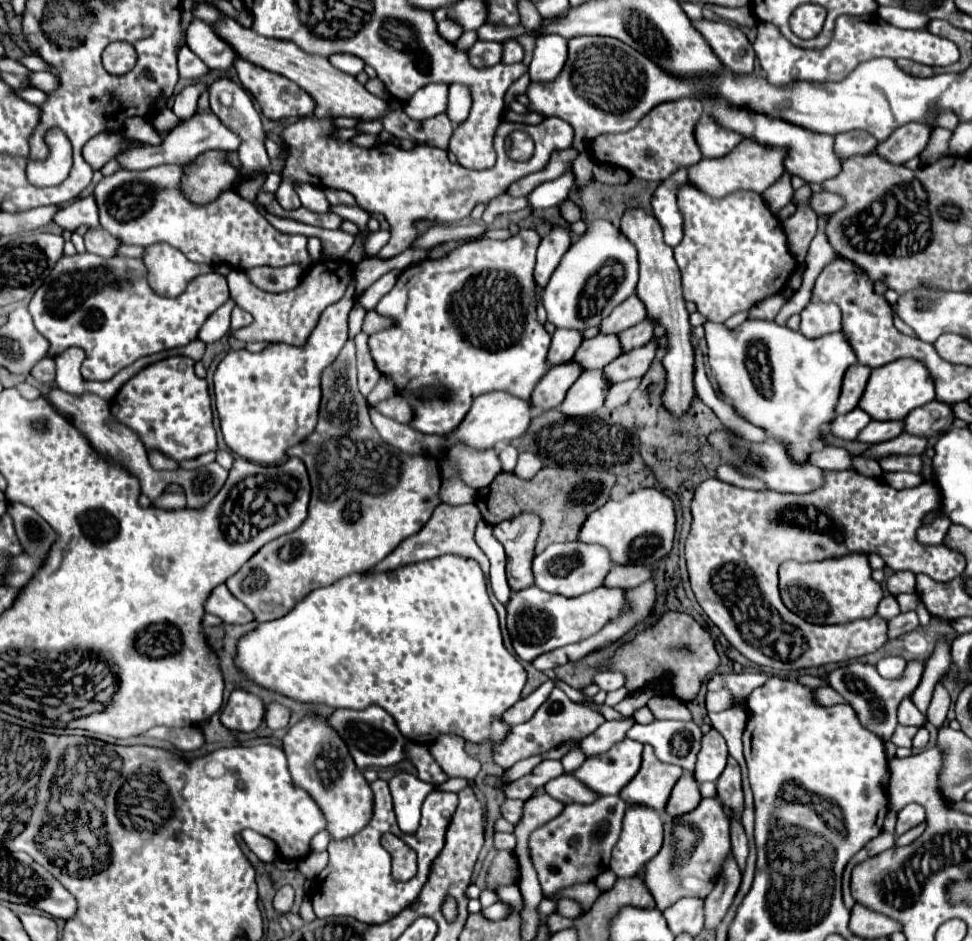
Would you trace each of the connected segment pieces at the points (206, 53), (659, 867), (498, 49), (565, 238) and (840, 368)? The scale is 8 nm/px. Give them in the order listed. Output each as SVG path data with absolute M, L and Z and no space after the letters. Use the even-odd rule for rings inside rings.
M192 20L186 32L186 46L208 66L208 68L218 68L218 70L228 70L234 66L234 60L238 58L230 46L214 34L214 30L200 22Z
M704 798L696 810L692 810L684 816L666 820L664 846L642 870L642 874L644 874L642 880L648 888L648 892L654 896L656 908L666 910L668 906L672 906L676 900L680 900L684 896L706 898L712 892L714 882L720 876L730 850L732 850L732 846L730 846L730 816L724 812L722 804L716 798ZM688 832L694 832L694 836L696 836L694 844L690 844L690 840L686 840ZM676 848L682 848L682 850L676 852ZM676 860L680 860L684 864L676 864Z
M478 40L476 46L470 48L470 62L474 66L494 66L502 60L502 44L500 42L482 42Z
M554 224L552 230L542 238L538 246L538 256L536 256L536 268L534 268L534 280L538 282L540 288L548 284L548 278L560 264L562 256L570 248L570 230L568 226Z
M746 320L734 330L728 330L724 324L706 322L704 330L708 342L708 362L716 376L720 394L730 400L738 416L762 428L766 438L784 446L796 464L806 464L812 454L812 442L822 438L822 426L830 426L836 416L834 408L840 396L844 372L856 362L854 350L848 346L844 334L836 332L810 340L800 332L766 320Z

